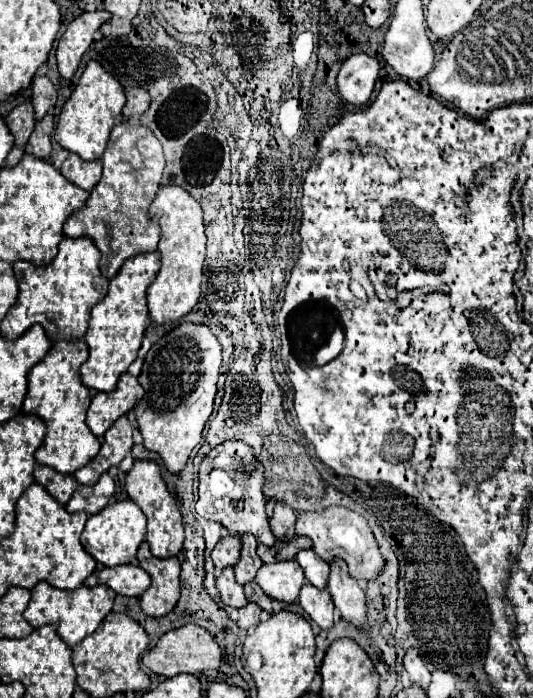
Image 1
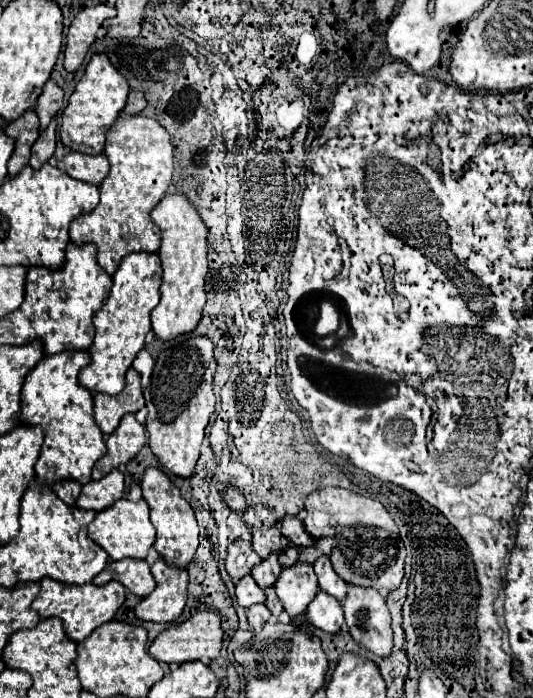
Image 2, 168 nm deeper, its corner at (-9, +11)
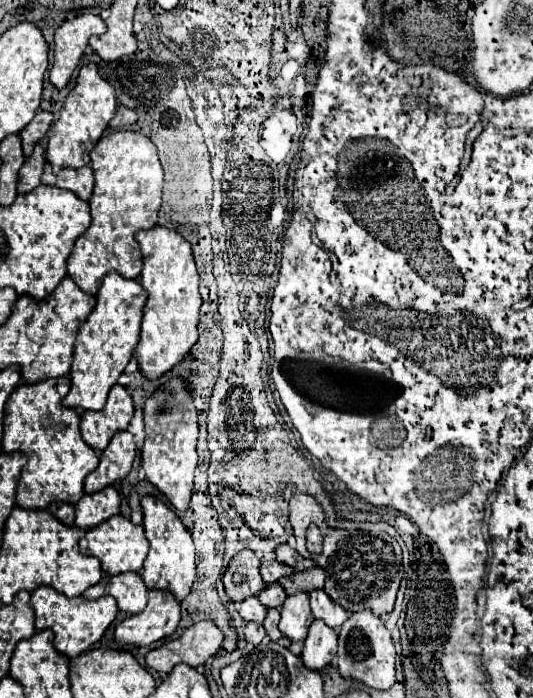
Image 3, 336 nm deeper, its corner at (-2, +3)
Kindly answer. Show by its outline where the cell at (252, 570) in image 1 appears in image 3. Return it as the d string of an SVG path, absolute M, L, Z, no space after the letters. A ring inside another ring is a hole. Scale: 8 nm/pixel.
M273 583L273 585L267 585L265 591L261 591L259 595L259 601L265 605L265 607L275 607L275 609L281 609L281 605L285 603L285 591L281 589L279 583Z

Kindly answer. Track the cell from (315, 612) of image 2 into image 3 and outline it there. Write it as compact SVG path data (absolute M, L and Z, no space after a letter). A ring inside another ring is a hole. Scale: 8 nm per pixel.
M313 621L301 653L305 667L321 671L333 661L335 653L337 653L337 633L327 625L323 625L323 621Z

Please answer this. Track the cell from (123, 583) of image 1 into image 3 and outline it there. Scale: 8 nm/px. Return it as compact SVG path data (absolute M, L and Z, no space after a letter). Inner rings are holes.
M121 573L121 575L103 575L103 579L89 587L83 597L85 599L99 599L111 595L117 599L121 611L137 615L147 605L147 587L141 581L139 573Z

